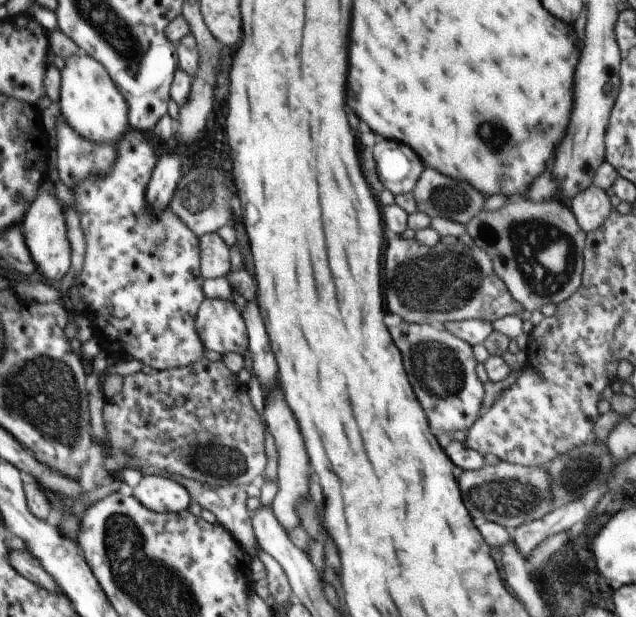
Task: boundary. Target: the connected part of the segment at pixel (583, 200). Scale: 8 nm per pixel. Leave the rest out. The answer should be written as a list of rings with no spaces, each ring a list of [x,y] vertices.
[[[594,185],[580,192],[570,202],[569,209],[573,212],[578,226],[586,233],[600,228],[615,210],[606,191]]]

